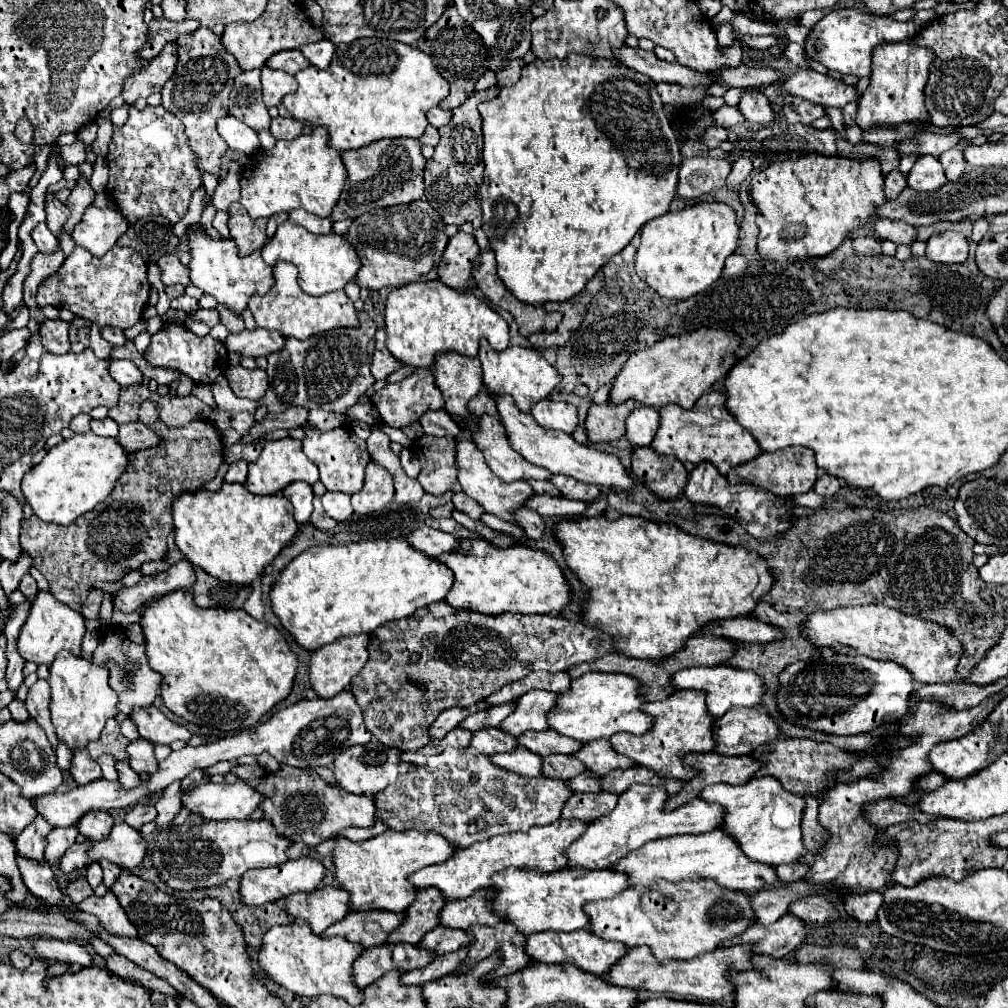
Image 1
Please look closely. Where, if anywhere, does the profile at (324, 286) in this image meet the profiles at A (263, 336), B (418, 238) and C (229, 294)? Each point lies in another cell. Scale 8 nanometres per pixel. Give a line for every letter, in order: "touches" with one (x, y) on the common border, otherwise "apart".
A: apart
B: touches (356, 253)
C: touches (264, 260)

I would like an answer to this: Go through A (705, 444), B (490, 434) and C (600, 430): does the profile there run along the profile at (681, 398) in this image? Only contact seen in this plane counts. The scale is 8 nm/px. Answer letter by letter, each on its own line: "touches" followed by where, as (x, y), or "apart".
A: touches (685, 407)
B: apart
C: touches (622, 402)

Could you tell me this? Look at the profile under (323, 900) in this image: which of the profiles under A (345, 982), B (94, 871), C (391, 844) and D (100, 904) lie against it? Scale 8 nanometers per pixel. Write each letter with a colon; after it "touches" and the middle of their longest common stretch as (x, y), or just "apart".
A: touches (308, 925)
B: apart
C: touches (348, 896)
D: apart

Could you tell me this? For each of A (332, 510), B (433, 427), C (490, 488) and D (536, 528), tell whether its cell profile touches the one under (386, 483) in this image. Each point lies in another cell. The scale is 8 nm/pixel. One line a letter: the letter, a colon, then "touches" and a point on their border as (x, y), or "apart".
A: touches (351, 504)
B: apart
C: apart
D: apart

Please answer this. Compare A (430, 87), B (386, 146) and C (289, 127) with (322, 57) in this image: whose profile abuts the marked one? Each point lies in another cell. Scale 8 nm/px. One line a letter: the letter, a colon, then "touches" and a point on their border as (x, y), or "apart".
A: touches (328, 64)
B: apart
C: apart

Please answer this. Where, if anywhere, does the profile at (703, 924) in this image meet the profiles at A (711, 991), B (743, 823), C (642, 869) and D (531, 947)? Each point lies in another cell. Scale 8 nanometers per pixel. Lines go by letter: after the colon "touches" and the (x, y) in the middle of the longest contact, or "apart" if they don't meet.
A: touches (670, 958)
B: apart
C: touches (692, 880)
D: touches (605, 939)

